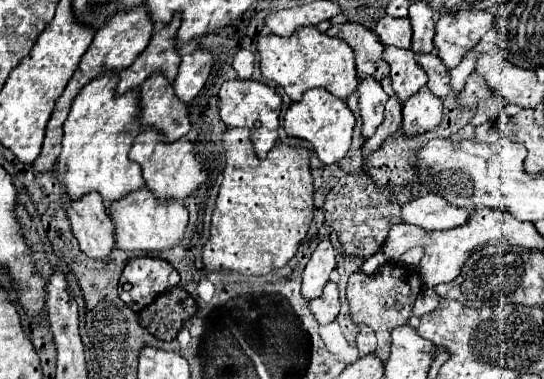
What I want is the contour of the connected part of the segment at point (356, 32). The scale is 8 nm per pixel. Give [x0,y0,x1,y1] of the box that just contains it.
[326,23,390,79]

